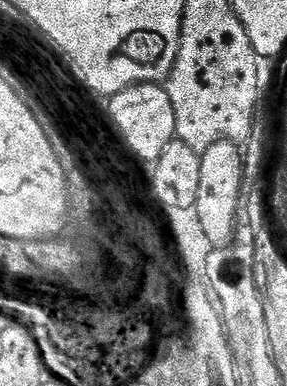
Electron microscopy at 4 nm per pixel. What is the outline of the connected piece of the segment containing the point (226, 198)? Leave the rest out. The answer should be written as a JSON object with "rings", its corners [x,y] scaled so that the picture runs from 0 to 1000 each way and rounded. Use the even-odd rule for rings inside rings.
{"rings":[[[770,365],[697,402],[697,497],[679,541],[725,624],[749,642],[805,632],[815,617],[822,565],[843,526],[843,466],[861,466],[861,459],[847,389],[819,368]]]}

